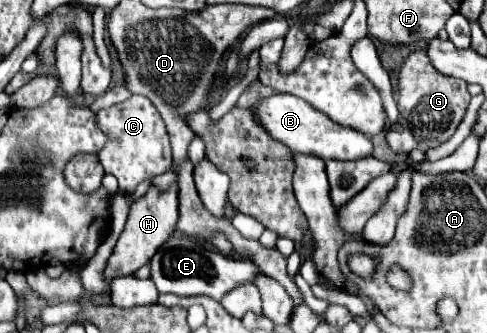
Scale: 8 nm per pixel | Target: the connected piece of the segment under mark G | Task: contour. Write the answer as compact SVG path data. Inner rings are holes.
M414 51L400 67L396 101L400 115L398 121L392 123L386 131L386 143L396 153L410 153L412 149L428 151L448 141L466 115L470 93L466 89L466 81L458 81L454 77L438 73L430 65L424 51Z

